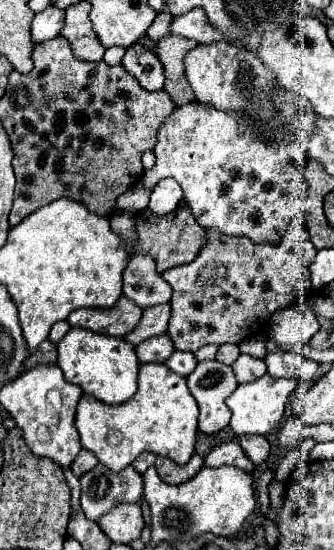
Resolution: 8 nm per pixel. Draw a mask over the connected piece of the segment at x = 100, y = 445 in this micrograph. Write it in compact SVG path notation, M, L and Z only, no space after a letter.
M142 364L138 392L120 406L108 406L96 398L82 396L76 412L76 428L82 448L94 452L112 472L120 472L142 452L154 452L184 466L192 454L198 434L198 404L190 394L186 380L174 374L166 364Z

